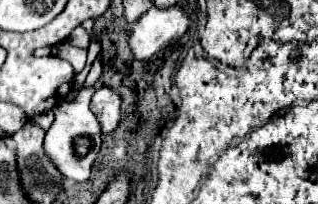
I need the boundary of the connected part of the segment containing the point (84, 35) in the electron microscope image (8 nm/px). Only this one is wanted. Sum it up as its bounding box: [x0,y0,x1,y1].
[67,26,91,49]

